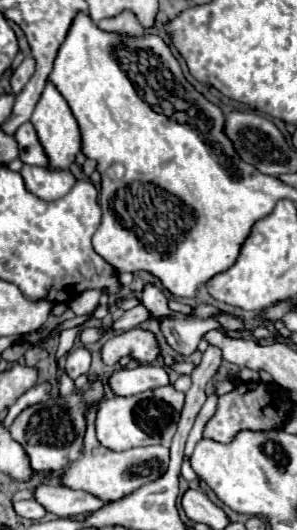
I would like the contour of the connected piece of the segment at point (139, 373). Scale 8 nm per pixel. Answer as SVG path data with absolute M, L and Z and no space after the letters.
M139 364L135 368L119 368L107 380L115 396L133 396L145 390L153 390L169 384L169 376L163 366Z

